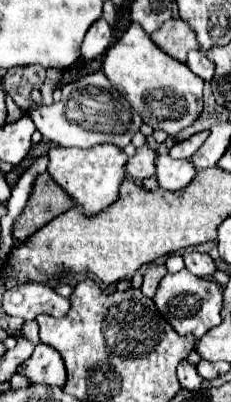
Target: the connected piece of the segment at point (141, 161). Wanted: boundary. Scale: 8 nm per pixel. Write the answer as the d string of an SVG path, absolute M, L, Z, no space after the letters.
M145 143L141 149L137 149L135 157L127 161L127 175L133 179L147 179L155 175L155 159L157 151L151 151L151 145Z

